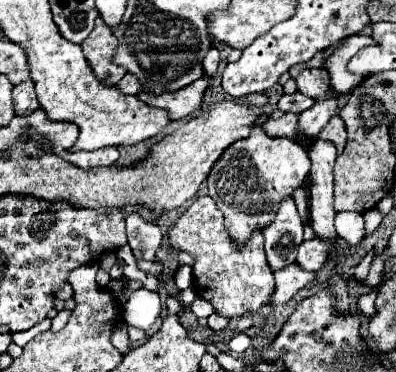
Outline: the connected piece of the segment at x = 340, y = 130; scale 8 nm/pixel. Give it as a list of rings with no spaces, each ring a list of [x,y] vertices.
[[[334,116],[324,128],[322,132],[318,134],[318,138],[322,140],[328,140],[336,146],[338,154],[344,150],[344,144],[346,144],[346,128],[344,128],[344,120],[340,116]]]

